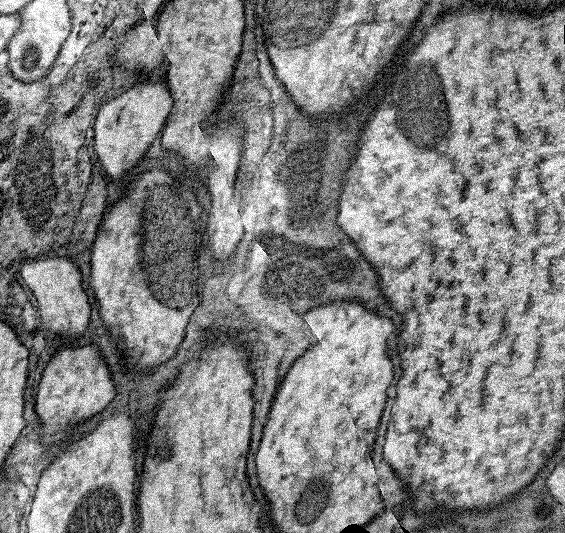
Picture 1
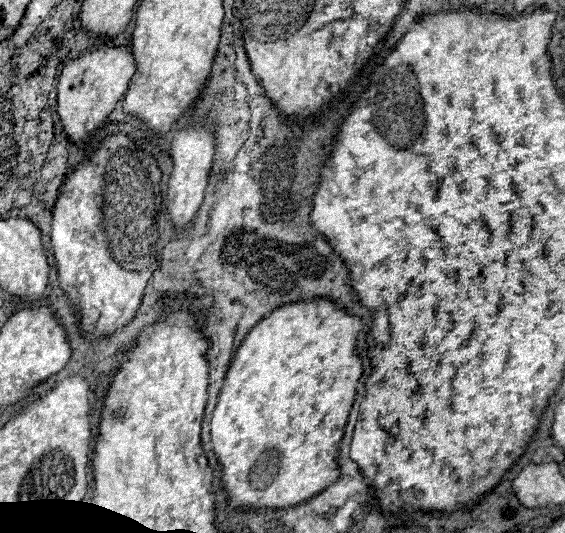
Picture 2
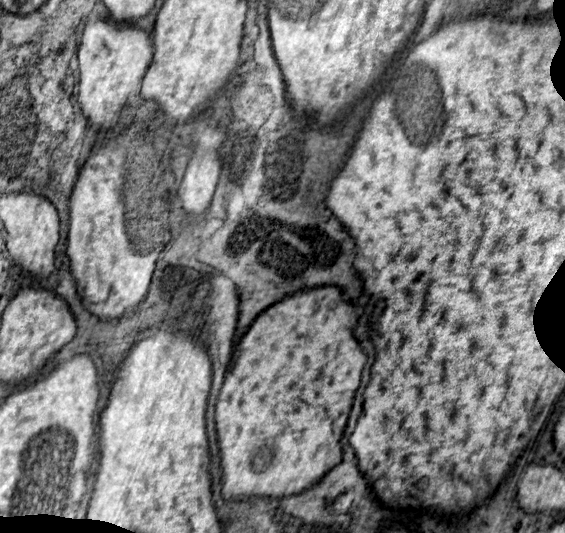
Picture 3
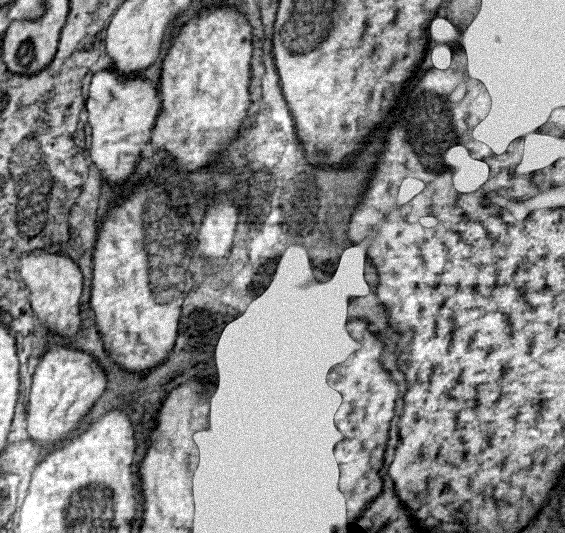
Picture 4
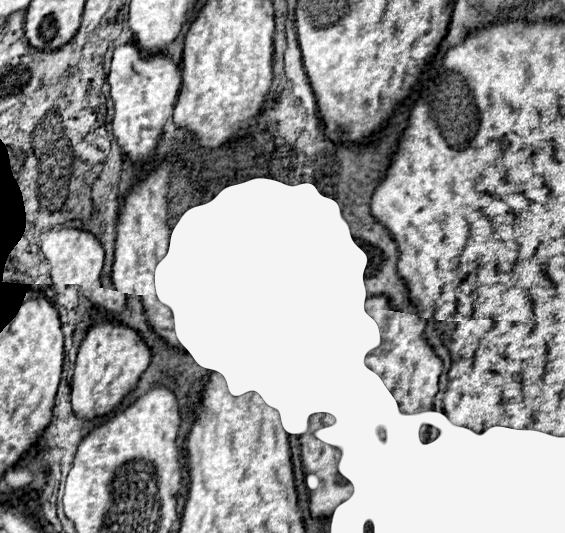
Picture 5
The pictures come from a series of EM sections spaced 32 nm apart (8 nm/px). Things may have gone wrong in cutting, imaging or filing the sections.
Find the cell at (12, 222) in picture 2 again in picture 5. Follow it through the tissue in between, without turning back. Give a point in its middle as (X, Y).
(76, 258)

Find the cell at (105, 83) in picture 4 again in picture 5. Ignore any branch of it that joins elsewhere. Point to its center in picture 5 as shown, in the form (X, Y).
(145, 90)

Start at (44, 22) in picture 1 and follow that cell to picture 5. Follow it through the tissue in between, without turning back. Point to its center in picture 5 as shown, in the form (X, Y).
(51, 22)

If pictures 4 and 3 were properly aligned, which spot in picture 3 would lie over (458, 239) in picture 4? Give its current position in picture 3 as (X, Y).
(438, 215)

